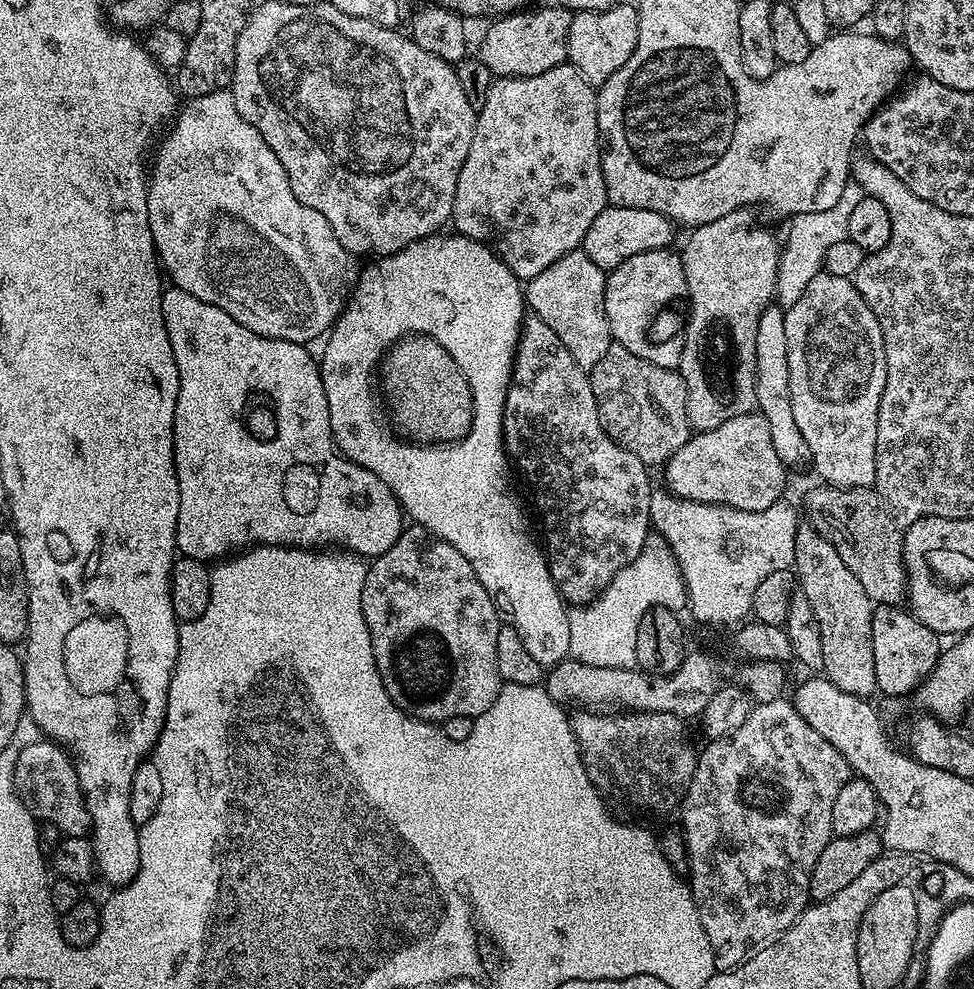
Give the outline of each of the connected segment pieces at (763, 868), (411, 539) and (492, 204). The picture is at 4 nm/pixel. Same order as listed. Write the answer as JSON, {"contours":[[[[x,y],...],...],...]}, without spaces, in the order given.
{"contours":[[[[787,699],[771,700],[765,704],[756,704],[752,713],[728,736],[720,740],[705,743],[703,752],[699,753],[694,770],[694,778],[688,787],[688,794],[684,797],[678,815],[684,823],[682,835],[684,837],[684,850],[686,853],[686,872],[692,875],[690,879],[690,895],[694,898],[698,914],[702,918],[702,926],[706,930],[706,938],[710,938],[710,946],[714,954],[714,962],[717,969],[728,972],[744,963],[753,952],[761,946],[773,941],[787,930],[805,908],[809,907],[810,874],[814,870],[814,862],[818,862],[818,854],[826,850],[826,846],[833,840],[832,835],[832,811],[834,810],[834,798],[838,798],[838,790],[842,790],[844,783],[850,778],[850,769],[846,758],[814,726],[808,724],[807,719],[792,704],[787,704]]],[[[405,527],[398,542],[368,564],[362,614],[370,630],[382,686],[401,712],[416,720],[443,722],[459,716],[475,718],[494,706],[502,687],[496,657],[502,616],[486,586],[478,582],[474,566],[454,546],[432,535],[427,528]]],[[[565,62],[533,76],[509,76],[493,83],[488,92],[486,102],[478,109],[474,138],[470,142],[470,154],[466,154],[466,162],[462,162],[462,170],[458,174],[458,190],[454,194],[451,223],[456,224],[455,231],[462,236],[469,236],[480,244],[487,244],[521,282],[534,279],[546,266],[554,266],[558,258],[567,252],[577,251],[586,238],[586,230],[594,226],[594,218],[609,207],[608,191],[604,185],[604,171],[600,165],[602,159],[602,133],[596,117],[596,97],[593,85],[588,84],[582,74],[571,64]]]]}

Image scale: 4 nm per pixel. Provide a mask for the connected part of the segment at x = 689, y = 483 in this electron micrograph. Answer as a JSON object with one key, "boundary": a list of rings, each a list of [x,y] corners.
{"boundary":[[[756,410],[724,420],[722,426],[689,435],[687,442],[667,460],[664,470],[668,479],[667,491],[675,497],[695,503],[721,504],[738,511],[766,510],[781,499],[786,479],[784,463],[774,451],[774,438],[770,438],[770,426],[763,414]]]}

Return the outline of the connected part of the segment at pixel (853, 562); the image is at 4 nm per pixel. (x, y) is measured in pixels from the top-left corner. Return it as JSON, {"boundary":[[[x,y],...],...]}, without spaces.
{"boundary":[[[821,483],[817,486],[808,497],[805,498],[802,505],[802,512],[805,512],[807,523],[814,526],[814,530],[818,530],[818,534],[822,534],[822,538],[826,538],[826,542],[830,542],[830,546],[834,546],[834,550],[838,550],[838,554],[842,558],[842,562],[846,562],[850,574],[854,574],[854,578],[858,578],[858,582],[862,582],[862,590],[866,590],[866,594],[871,598],[873,605],[876,606],[900,606],[905,603],[906,593],[908,590],[908,574],[904,570],[904,545],[902,543],[902,532],[892,517],[888,515],[885,505],[882,503],[875,491],[867,488],[834,488],[830,484]]]}

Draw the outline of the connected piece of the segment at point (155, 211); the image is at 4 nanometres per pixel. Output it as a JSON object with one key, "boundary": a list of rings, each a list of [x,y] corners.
{"boundary":[[[231,91],[206,94],[202,98],[188,100],[185,105],[184,109],[183,107],[179,109],[180,117],[177,118],[172,133],[165,138],[164,145],[161,146],[160,153],[156,156],[156,173],[153,176],[151,173],[148,189],[148,225],[152,231],[152,240],[156,244],[156,254],[163,271],[167,275],[168,272],[172,275],[171,283],[175,287],[190,293],[191,296],[202,302],[210,302],[226,310],[230,318],[234,318],[242,326],[258,334],[302,345],[307,345],[308,340],[314,339],[315,336],[323,337],[344,311],[350,289],[358,279],[357,261],[352,253],[347,252],[342,246],[342,242],[334,238],[334,230],[330,230],[326,218],[322,218],[318,210],[310,210],[310,206],[294,198],[294,190],[290,190],[290,178],[282,162],[278,162],[274,150],[266,146],[262,134],[258,134],[258,130],[254,130],[254,126],[250,126],[250,122],[246,122],[242,114],[238,114],[238,106],[234,102]]]}

